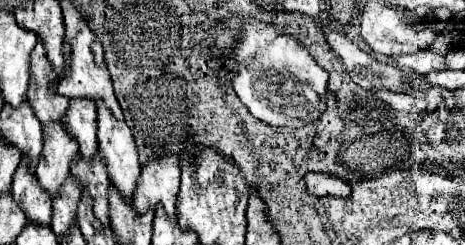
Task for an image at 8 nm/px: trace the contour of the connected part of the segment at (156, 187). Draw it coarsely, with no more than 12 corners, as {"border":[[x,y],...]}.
{"border":[[174,154],[142,166],[134,208],[142,214],[158,202],[176,218],[180,168]]}

